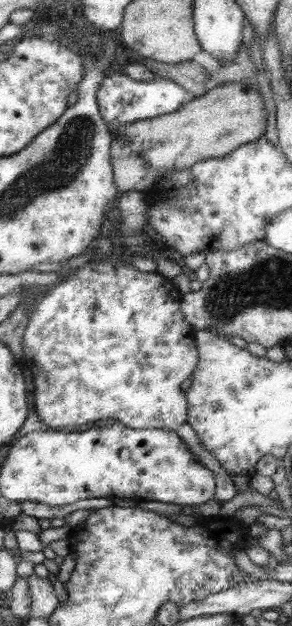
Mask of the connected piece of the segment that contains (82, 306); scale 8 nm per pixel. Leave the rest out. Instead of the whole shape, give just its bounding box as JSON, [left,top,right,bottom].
[20,259,237,505]

